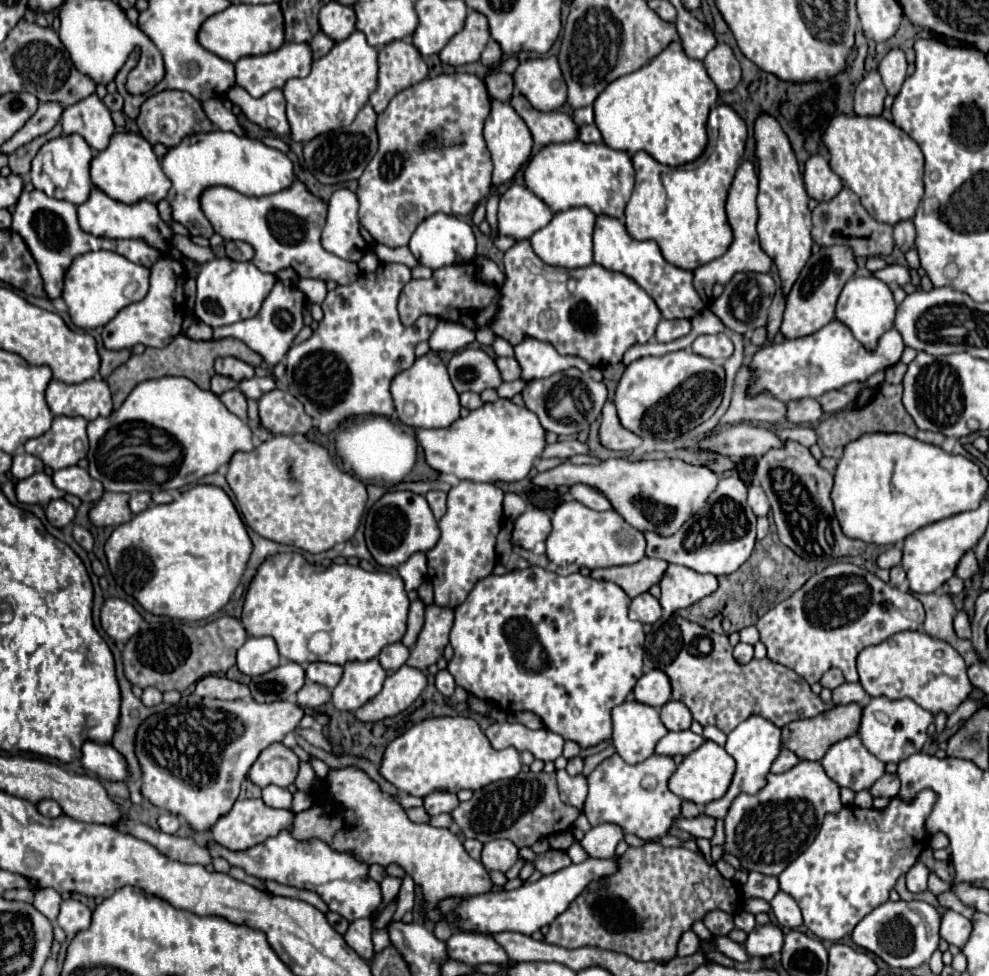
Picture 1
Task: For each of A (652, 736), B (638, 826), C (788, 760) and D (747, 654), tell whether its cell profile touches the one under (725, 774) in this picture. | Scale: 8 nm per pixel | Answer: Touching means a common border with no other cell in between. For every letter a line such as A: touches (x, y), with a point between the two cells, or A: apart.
A: apart
B: touches (670, 789)
C: apart
D: apart

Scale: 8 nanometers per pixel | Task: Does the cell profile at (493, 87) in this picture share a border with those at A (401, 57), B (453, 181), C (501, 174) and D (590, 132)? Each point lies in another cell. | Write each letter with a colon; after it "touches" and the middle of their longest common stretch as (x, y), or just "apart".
A: apart
B: touches (486, 89)
C: touches (499, 99)
D: apart

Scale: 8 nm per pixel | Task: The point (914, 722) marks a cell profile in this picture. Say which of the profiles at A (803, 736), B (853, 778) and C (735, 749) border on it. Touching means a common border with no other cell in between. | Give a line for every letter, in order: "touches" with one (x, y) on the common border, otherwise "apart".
A: touches (860, 719)
B: touches (869, 750)
C: apart

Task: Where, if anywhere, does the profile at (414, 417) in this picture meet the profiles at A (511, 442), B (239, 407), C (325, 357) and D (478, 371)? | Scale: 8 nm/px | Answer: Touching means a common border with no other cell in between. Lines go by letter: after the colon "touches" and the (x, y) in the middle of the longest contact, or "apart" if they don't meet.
A: touches (436, 427)
B: apart
C: touches (391, 382)
D: touches (451, 381)

